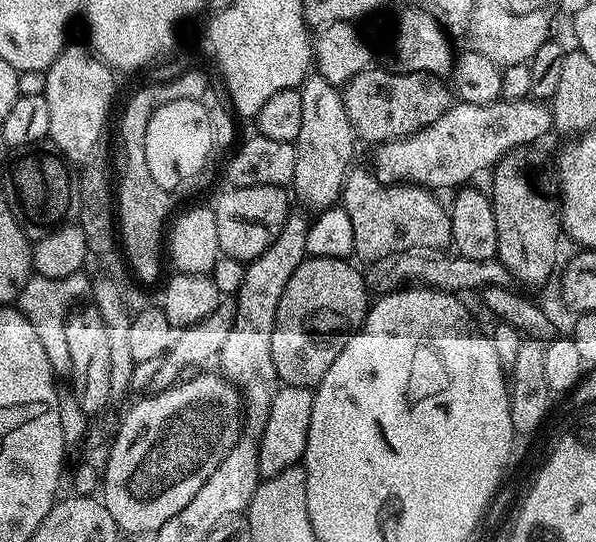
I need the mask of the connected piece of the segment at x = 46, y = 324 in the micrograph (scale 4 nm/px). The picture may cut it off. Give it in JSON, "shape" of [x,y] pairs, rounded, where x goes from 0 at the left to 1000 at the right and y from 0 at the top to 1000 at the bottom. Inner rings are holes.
{"shape":[[[143,498],[119,504],[111,511],[74,511],[52,506],[50,517],[40,526],[40,533],[30,542],[27,570],[60,607],[67,629],[74,637],[74,651],[81,651],[81,666],[87,673],[92,694],[117,696],[121,688],[121,659],[114,646],[114,614],[111,592],[121,579],[121,568],[136,561],[138,550],[149,546],[154,537],[153,509],[144,509]]]}

